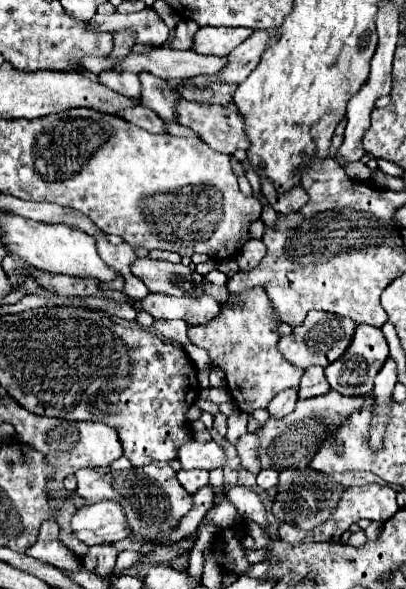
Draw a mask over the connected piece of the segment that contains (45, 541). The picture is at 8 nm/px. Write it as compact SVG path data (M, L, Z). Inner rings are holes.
M49 517L43 521L41 525L41 533L37 543L27 551L29 557L35 557L43 563L49 563L57 569L81 569L81 561L77 561L77 557L73 557L73 553L69 553L69 549L65 549L65 545L61 545L59 539L59 525L55 517Z

